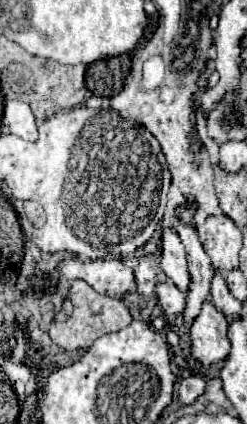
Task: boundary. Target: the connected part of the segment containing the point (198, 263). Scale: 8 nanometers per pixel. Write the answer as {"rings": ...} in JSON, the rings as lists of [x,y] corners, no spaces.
{"rings":[[[178,218],[174,220],[174,230],[178,232],[184,248],[186,248],[186,258],[188,258],[188,272],[190,272],[190,290],[186,292],[186,310],[182,312],[184,324],[190,326],[194,318],[200,314],[202,304],[210,296],[210,282],[214,278],[214,266],[204,252],[196,228],[186,226]]]}

